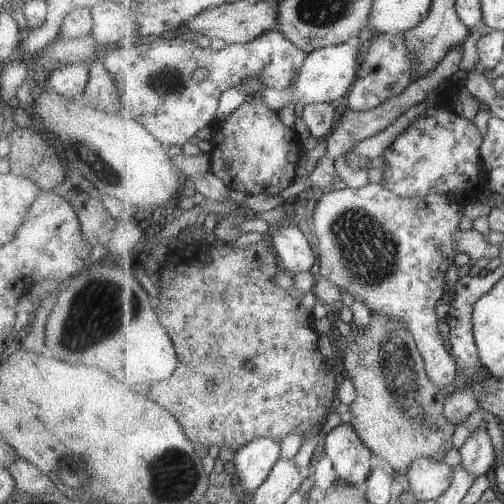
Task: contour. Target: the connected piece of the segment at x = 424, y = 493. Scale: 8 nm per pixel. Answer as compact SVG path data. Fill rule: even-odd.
M419 456L407 472L410 491L421 502L437 500L451 486L454 473L453 467L445 462Z

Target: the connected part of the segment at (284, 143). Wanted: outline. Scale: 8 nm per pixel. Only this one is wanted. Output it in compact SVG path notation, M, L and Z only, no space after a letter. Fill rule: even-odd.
M249 76L241 80L241 86L249 90L249 96L245 98L243 104L229 119L214 128L213 138L211 139L212 150L210 152L210 170L213 170L220 180L223 180L229 189L241 191L243 193L270 194L277 196L281 194L287 186L293 184L297 174L297 162L301 158L302 140L299 139L297 132L289 126L285 126L277 114L269 106L269 102L263 102L263 92L267 90L263 77Z

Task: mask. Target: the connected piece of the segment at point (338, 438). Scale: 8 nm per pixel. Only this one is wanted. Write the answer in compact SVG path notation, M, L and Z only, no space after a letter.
M350 423L337 426L326 437L324 453L331 459L336 480L364 487L373 466L371 448L361 440Z

